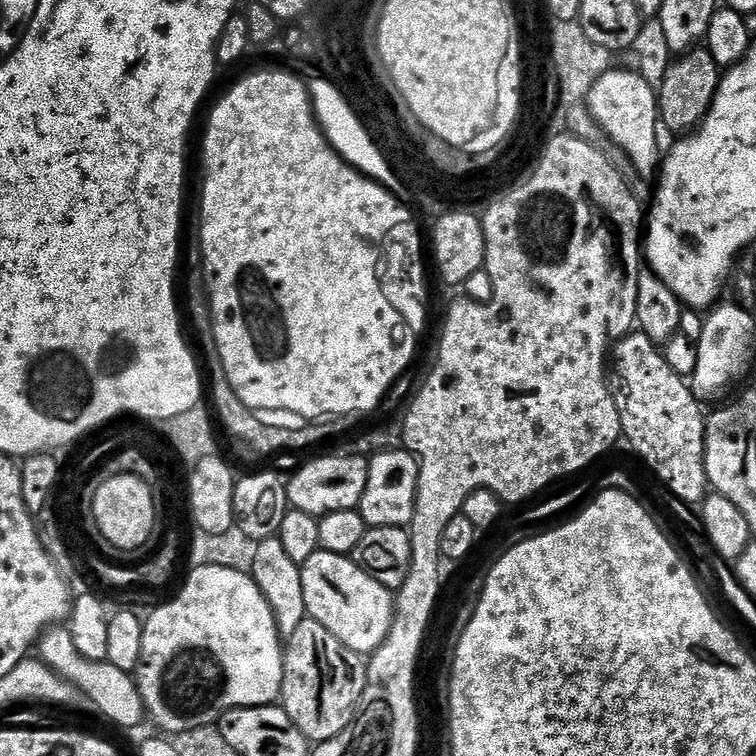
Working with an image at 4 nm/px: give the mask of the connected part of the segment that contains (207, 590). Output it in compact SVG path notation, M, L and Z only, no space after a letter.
M198 566L189 571L188 581L180 588L180 593L173 598L169 604L164 604L161 608L153 610L144 620L144 633L142 634L142 656L138 658L138 666L134 673L136 689L140 692L140 697L144 703L144 710L149 721L153 720L164 732L179 734L207 728L215 725L222 714L226 714L235 708L253 708L254 706L266 706L276 704L280 699L282 690L282 678L284 677L284 650L282 647L282 637L278 626L274 622L274 614L270 610L270 602L258 590L254 578L247 572L230 570L226 566Z

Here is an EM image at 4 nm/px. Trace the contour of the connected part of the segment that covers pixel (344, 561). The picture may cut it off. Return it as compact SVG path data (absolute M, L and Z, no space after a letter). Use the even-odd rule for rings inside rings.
M326 551L315 552L300 565L302 594L306 594L306 610L311 619L318 621L338 642L361 654L371 654L382 646L392 625L394 607L393 589L382 586L355 559Z

